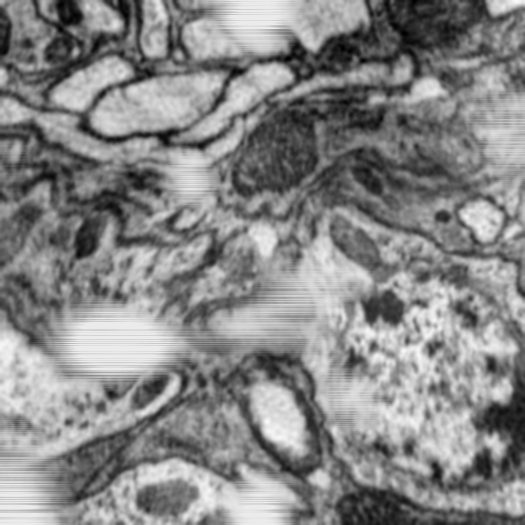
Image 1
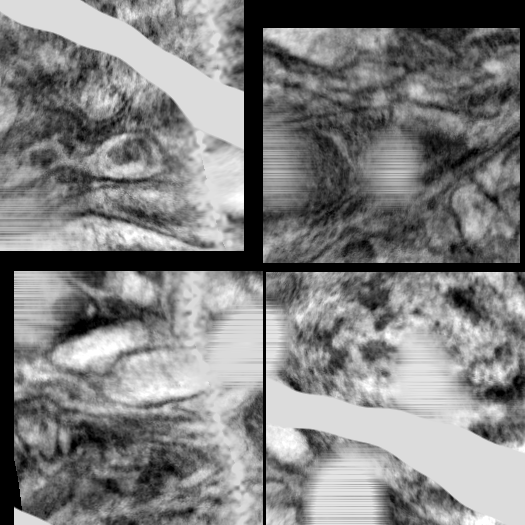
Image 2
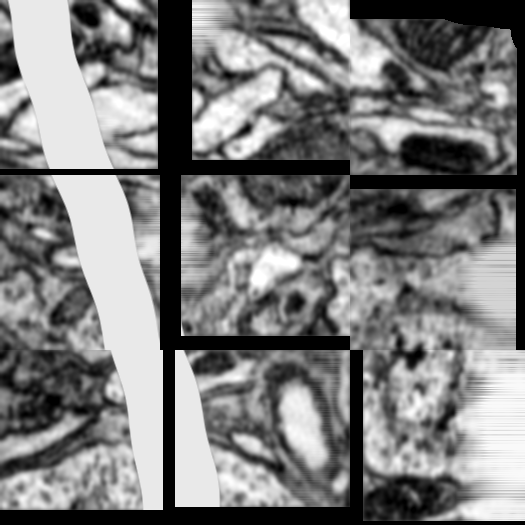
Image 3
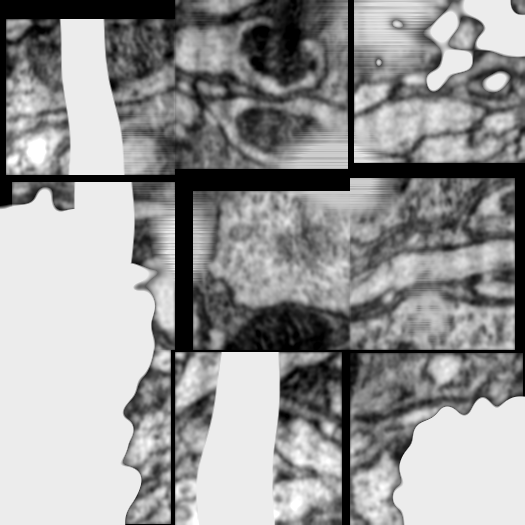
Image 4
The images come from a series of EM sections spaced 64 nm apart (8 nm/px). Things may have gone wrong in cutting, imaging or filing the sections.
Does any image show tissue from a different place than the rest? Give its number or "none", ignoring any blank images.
none

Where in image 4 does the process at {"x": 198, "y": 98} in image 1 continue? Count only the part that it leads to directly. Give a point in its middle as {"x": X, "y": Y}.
{"x": 397, "y": 129}

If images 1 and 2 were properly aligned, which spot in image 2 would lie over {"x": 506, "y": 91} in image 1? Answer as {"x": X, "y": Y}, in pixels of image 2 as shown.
{"x": 514, "y": 71}

